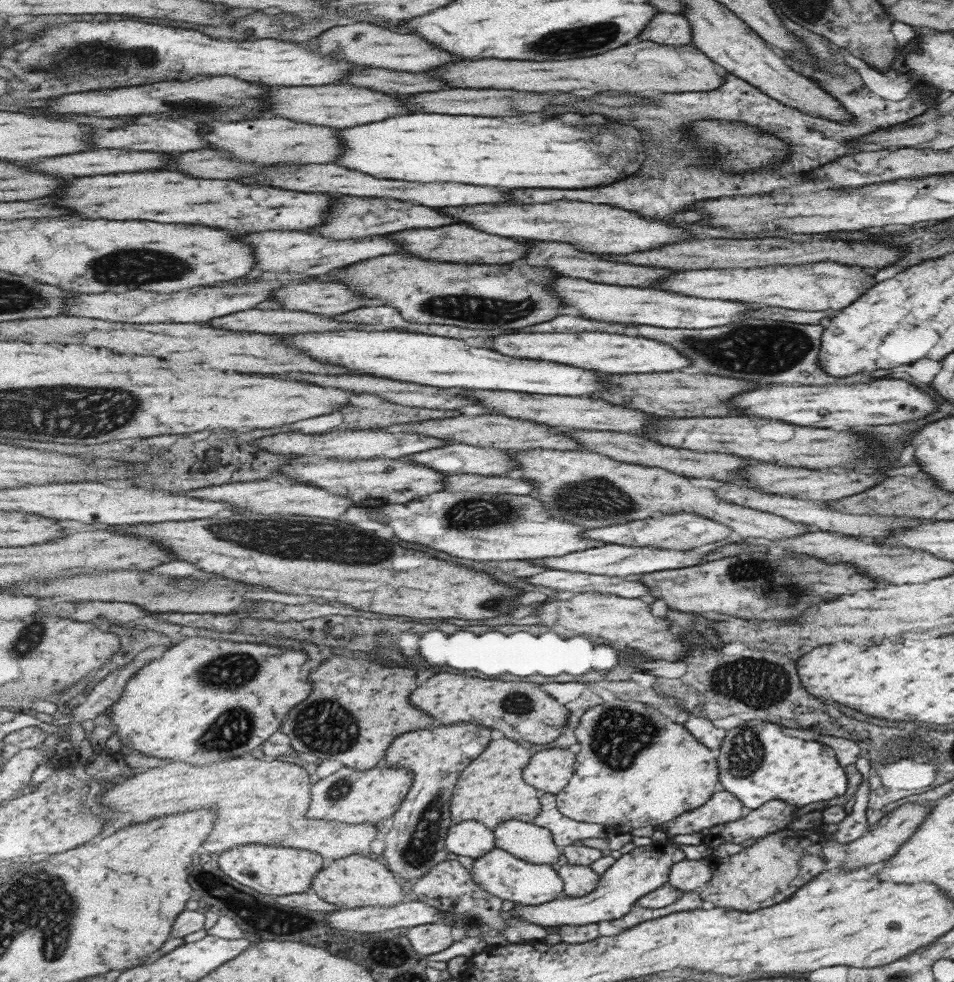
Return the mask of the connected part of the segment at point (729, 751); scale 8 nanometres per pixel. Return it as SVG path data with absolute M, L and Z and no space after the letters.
M745 722L743 726L731 728L715 751L721 788L751 810L770 800L807 806L811 802L831 800L846 791L846 776L836 761L834 750L815 740L785 735L781 733L779 723Z

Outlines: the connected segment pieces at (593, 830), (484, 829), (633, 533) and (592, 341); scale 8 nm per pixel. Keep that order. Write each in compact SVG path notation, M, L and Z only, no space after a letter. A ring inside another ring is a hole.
M541 793L542 813L534 820L539 826L551 830L559 846L567 846L585 838L604 838L607 834L600 824L579 822L558 809L556 794Z
M475 820L454 823L446 840L447 848L456 855L478 859L496 847L495 833L490 827Z
M672 512L671 514L660 514L653 518L632 520L625 524L587 529L584 536L591 538L593 541L603 541L603 543L623 545L625 547L651 547L651 549L667 551L690 551L705 544L721 541L730 533L730 529L724 524L713 522L711 519L703 518L698 514Z
M606 332L567 333L509 333L492 338L493 350L503 350L503 354L530 358L531 360L549 360L559 364L578 366L585 370L598 370L610 376L624 374L645 374L677 370L690 366L682 354L678 354L668 344L657 342L653 338L641 338L634 335L607 334Z

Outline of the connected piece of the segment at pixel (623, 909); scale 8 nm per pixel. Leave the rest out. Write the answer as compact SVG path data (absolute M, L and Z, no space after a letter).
M667 840L664 842L652 841L651 844L642 847L635 843L632 850L620 855L604 871L599 877L599 886L589 895L578 898L563 895L559 899L543 904L513 904L508 906L506 915L542 927L583 926L598 923L601 920L612 921L625 916L637 898L642 898L645 894L665 885L670 866L683 859L683 852Z

